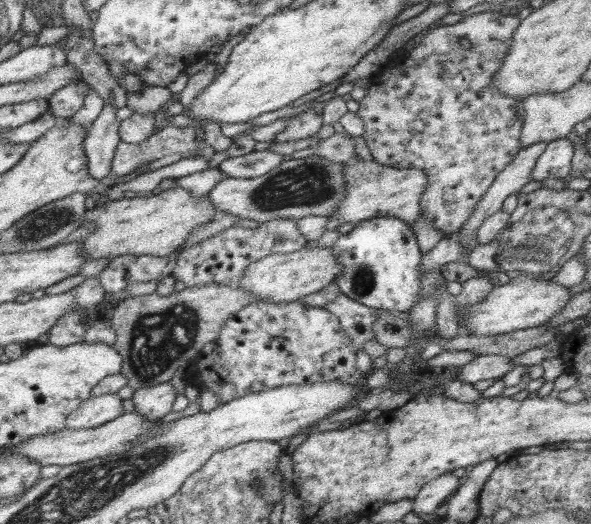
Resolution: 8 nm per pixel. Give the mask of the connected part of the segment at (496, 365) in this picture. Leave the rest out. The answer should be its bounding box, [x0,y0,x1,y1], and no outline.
[459,354,512,384]

